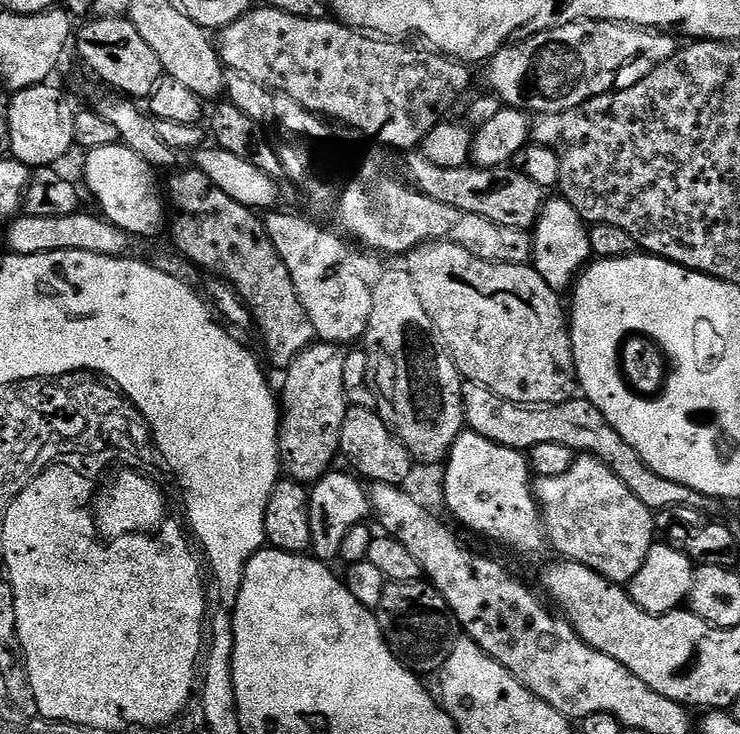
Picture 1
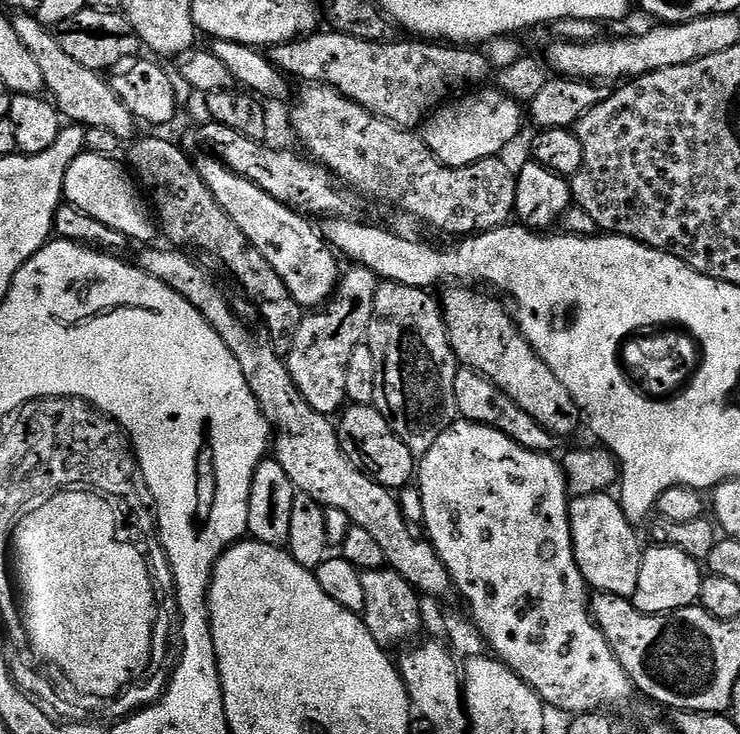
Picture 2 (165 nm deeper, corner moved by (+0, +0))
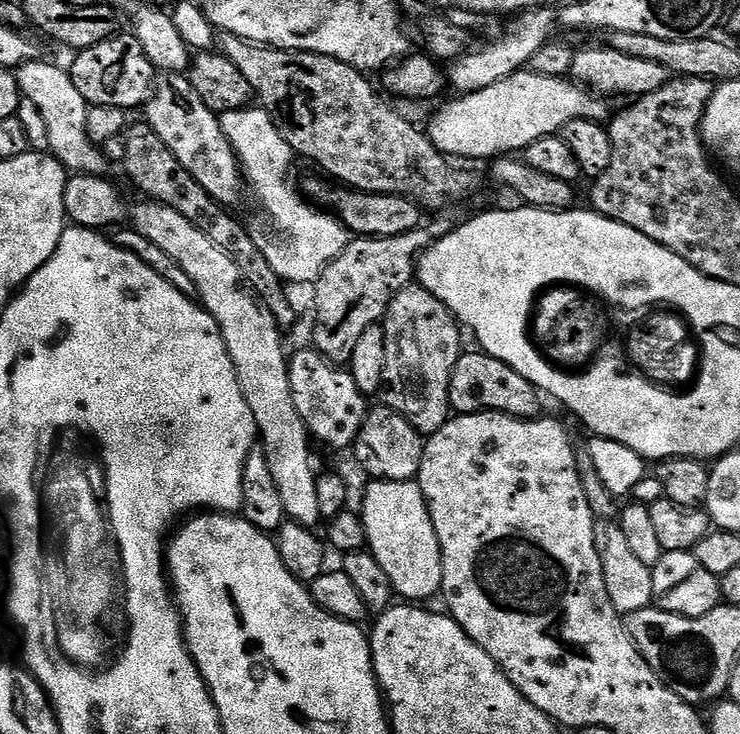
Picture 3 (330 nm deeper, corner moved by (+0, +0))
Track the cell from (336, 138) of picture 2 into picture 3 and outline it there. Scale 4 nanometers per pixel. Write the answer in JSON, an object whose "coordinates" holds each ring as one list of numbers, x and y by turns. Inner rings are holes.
{"coordinates":[[220,32,218,36,218,48,224,55,230,58,230,62,234,62,234,66,238,66,238,70,242,70,242,74,246,77,246,82,250,82,253,93,258,97,259,107,270,114,270,118,274,122,274,126,282,134,282,138,287,142,293,153,297,157,305,156,308,160,313,160,317,164,321,173,327,174,333,181,339,182,341,185,347,186,357,192,373,192,374,194,398,194,399,196,409,196,415,204,419,204,421,209,428,210,448,210,459,202,463,196,472,196,480,188,480,180,472,172,467,172,464,168,455,168,453,161,444,153,439,152,432,144,432,140,417,125,406,122,406,118,402,118,396,112,395,107,391,103,387,104,382,97,376,93,376,88,371,84,369,77,361,72,358,68,351,68,346,62,335,60,329,56,322,54,314,54,313,52,291,52,288,48,270,48,259,44,252,44,249,40,238,38,229,32]]}

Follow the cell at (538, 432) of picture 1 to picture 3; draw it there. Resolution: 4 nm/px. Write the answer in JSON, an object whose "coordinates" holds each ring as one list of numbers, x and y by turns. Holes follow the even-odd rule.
{"coordinates":[[465,351,452,371,448,386,448,402,451,411,469,416,475,412,501,412,519,420,535,420,541,415,541,393,527,380,518,379,516,372,506,362,486,353]]}

